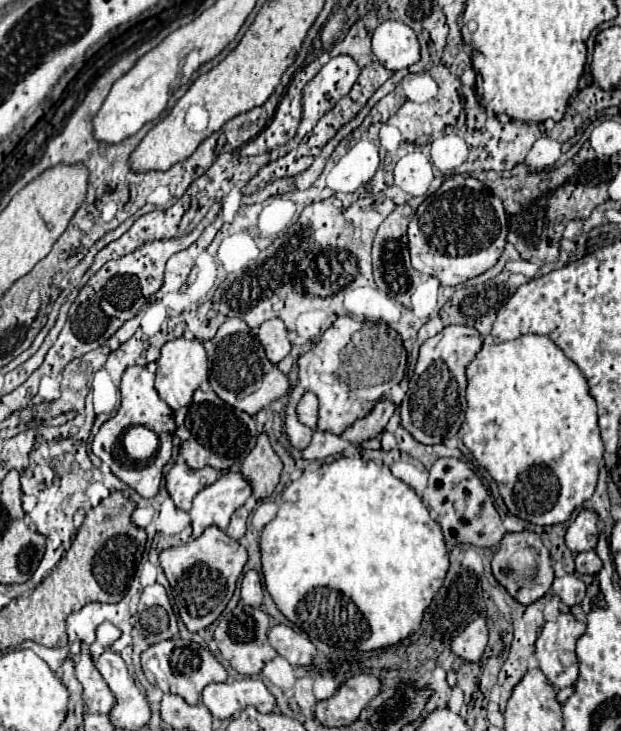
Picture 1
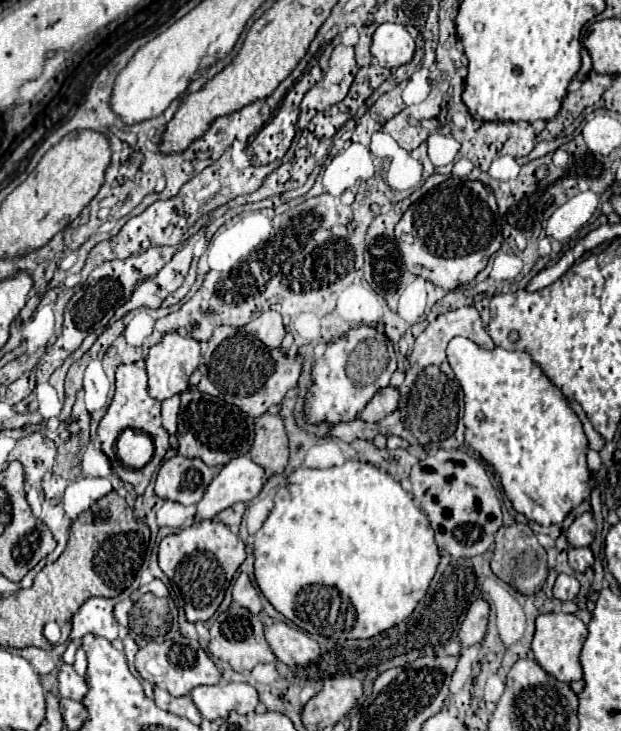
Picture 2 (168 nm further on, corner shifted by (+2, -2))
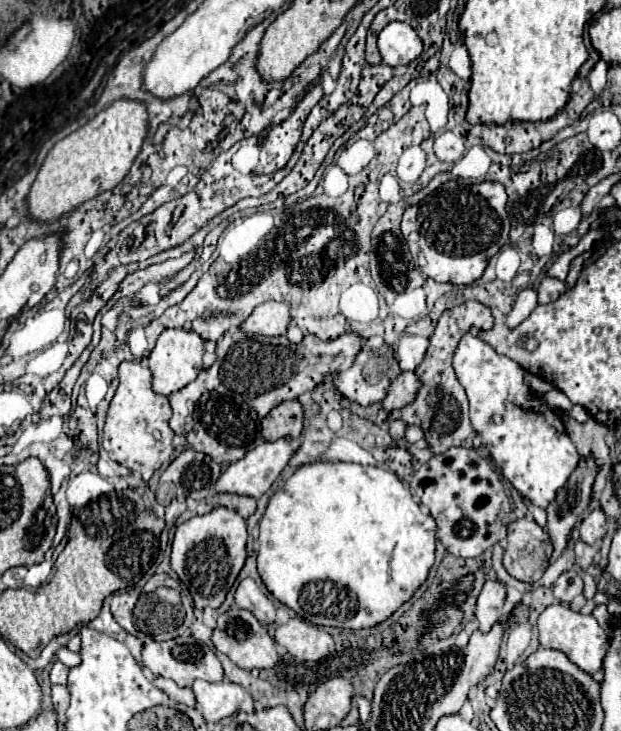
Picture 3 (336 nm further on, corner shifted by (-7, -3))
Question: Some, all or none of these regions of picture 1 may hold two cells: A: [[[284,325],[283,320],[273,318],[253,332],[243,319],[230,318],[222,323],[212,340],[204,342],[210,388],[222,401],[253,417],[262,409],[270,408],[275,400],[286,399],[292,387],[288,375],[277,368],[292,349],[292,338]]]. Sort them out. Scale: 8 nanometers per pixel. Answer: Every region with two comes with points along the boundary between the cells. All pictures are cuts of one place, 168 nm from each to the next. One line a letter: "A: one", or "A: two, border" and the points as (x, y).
A: two, border (256, 332), (256, 337), (266, 357), (276, 365)

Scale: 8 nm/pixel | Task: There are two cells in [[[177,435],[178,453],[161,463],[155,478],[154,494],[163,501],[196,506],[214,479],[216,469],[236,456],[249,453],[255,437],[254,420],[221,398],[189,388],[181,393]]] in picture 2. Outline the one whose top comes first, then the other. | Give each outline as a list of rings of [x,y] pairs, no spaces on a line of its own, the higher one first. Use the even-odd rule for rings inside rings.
[[[189,388],[181,393],[177,417],[178,453],[188,458],[200,458],[206,465],[220,468],[232,458],[249,453],[255,437],[254,420],[233,404],[212,395]]]
[[[177,453],[176,456],[163,460],[160,469],[157,470],[154,494],[163,501],[170,500],[184,504],[184,506],[196,506],[215,475],[216,468],[206,465],[200,458],[188,458]]]

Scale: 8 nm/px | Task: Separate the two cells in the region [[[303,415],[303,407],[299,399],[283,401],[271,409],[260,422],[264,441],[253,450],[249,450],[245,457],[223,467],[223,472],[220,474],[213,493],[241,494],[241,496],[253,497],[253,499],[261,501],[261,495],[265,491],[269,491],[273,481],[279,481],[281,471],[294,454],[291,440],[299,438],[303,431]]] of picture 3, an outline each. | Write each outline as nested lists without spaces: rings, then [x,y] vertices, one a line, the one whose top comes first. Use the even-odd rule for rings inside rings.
[[[300,400],[283,401],[261,419],[263,440],[275,442],[277,439],[297,439],[304,427],[303,407]]]
[[[290,438],[277,439],[275,442],[264,440],[253,450],[249,450],[245,457],[225,465],[213,493],[241,494],[241,496],[253,497],[253,499],[261,501],[261,495],[265,491],[269,491],[273,481],[279,481],[281,471],[283,471],[294,454],[291,440]]]

